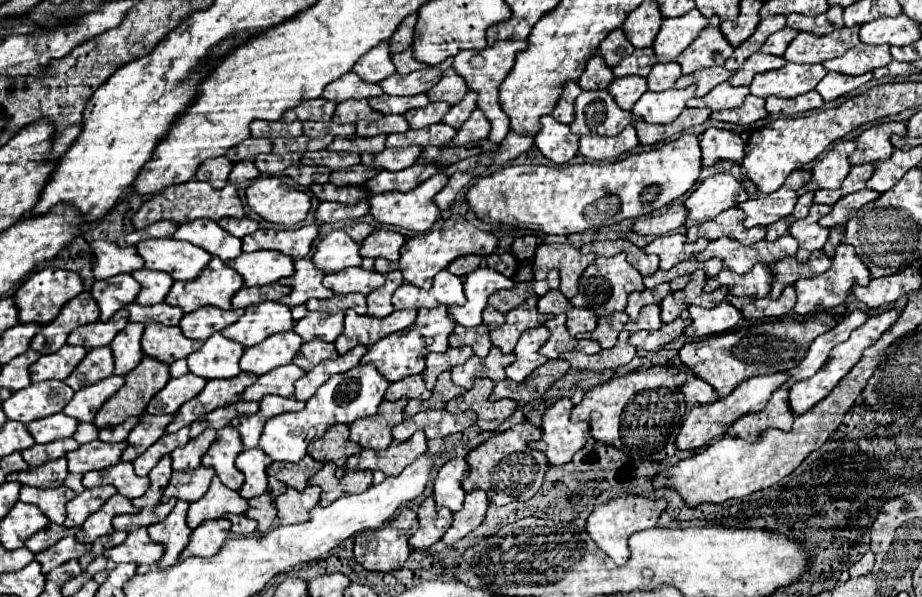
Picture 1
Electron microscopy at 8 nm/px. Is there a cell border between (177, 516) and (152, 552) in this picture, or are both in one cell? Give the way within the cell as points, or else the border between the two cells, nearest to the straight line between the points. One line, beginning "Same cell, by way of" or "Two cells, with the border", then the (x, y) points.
Two cells, with the border (147, 528), (153, 543), (159, 543), (159, 545), (164, 547), (164, 555), (155, 567)

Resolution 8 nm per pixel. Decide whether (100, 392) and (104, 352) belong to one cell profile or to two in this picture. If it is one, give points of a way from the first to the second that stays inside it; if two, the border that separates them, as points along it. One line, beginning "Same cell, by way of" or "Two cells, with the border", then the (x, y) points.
Two cells, with the border (76, 392), (79, 391), (81, 386), (94, 385), (114, 374)

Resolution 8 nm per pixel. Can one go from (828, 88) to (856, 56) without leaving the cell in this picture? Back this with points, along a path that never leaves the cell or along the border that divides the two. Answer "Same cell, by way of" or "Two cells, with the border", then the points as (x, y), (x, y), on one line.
Two cells, with the border (828, 72), (850, 75), (852, 76), (852, 78), (855, 78), (859, 75), (867, 74), (868, 72), (873, 72)

